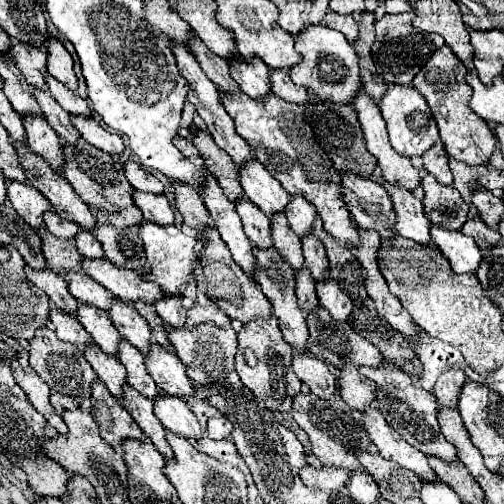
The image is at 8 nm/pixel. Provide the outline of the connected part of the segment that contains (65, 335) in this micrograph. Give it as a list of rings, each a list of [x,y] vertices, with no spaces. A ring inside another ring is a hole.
[[[52,310],[50,322],[56,326],[56,336],[60,340],[70,342],[80,350],[84,350],[86,346],[92,346],[90,334],[86,334],[86,330],[82,330],[82,324],[74,316],[70,316],[62,310]]]

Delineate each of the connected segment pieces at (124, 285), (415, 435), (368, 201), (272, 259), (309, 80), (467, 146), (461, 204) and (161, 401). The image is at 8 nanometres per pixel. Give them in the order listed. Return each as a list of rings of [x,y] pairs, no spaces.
[[[84,258],[82,268],[88,276],[92,276],[98,284],[102,284],[108,292],[112,292],[122,302],[156,304],[166,296],[166,292],[154,286],[154,282],[148,282],[130,270],[116,268],[104,258],[102,260]]]
[[[380,366],[380,368],[360,368],[360,374],[364,374],[368,380],[376,382],[380,388],[376,392],[376,406],[384,414],[386,422],[402,434],[416,450],[424,452],[426,456],[442,458],[444,462],[458,462],[458,450],[444,438],[438,426],[438,404],[432,392],[420,388],[414,384],[410,376],[406,376],[400,368]]]
[[[342,172],[342,192],[360,228],[378,230],[382,240],[396,238],[396,214],[394,206],[390,204],[390,194],[386,194],[386,188],[368,178]]]
[[[254,248],[254,256],[258,258],[258,266],[256,266],[256,272],[254,272],[254,278],[256,282],[260,282],[262,286],[262,292],[264,296],[272,302],[274,306],[274,316],[278,318],[278,324],[280,324],[280,330],[284,334],[284,340],[298,352],[308,352],[308,338],[310,338],[310,332],[308,332],[308,326],[306,326],[306,318],[304,314],[300,312],[298,304],[296,304],[296,294],[294,294],[294,272],[290,270],[290,266],[284,262],[284,258],[278,256],[278,252],[274,248],[270,250],[258,250]]]
[[[310,26],[296,38],[296,50],[302,54],[302,64],[290,70],[292,82],[312,90],[324,102],[338,102],[338,104],[352,104],[358,92],[362,90],[358,54],[352,50],[354,46],[346,40],[346,36],[338,30],[328,26]]]
[[[444,46],[442,50],[436,50],[428,64],[414,76],[412,86],[426,98],[432,116],[440,128],[440,140],[448,156],[466,162],[468,166],[480,166],[490,162],[490,156],[496,148],[496,136],[490,126],[468,106],[472,98],[470,84],[466,82],[468,72],[470,70],[452,54],[452,50]]]
[[[432,174],[422,178],[424,214],[426,218],[446,230],[460,230],[468,220],[468,204],[454,186],[442,186]]]
[[[160,394],[154,400],[154,414],[170,432],[180,434],[188,440],[202,438],[202,426],[184,400],[170,394]]]

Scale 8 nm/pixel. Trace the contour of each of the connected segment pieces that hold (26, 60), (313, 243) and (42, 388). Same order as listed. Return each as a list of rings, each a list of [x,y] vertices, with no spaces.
[[[12,38],[12,48],[10,54],[14,56],[16,66],[24,74],[24,78],[38,90],[48,90],[46,86],[46,52],[40,48],[34,48],[30,44],[22,44]]]
[[[308,234],[302,238],[302,246],[304,246],[306,268],[312,272],[312,278],[316,282],[322,282],[324,274],[328,272],[328,258],[326,258],[322,242],[314,234]]]
[[[16,366],[14,378],[24,388],[24,392],[26,392],[28,400],[34,404],[34,408],[48,420],[48,424],[52,428],[56,428],[60,434],[68,434],[66,424],[62,422],[62,416],[50,404],[50,388],[38,378],[38,374],[34,374],[34,370],[24,372],[20,366]]]

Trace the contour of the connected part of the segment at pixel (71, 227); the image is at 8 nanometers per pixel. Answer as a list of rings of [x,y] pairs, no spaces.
[[[54,212],[46,214],[46,228],[48,228],[48,232],[52,232],[56,238],[66,238],[66,240],[72,240],[72,238],[80,232],[78,224],[68,222],[68,220],[60,220]]]

